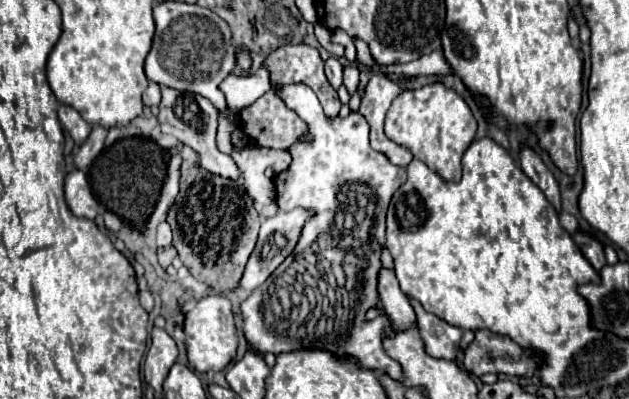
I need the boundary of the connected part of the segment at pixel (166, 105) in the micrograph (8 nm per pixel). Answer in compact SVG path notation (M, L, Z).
M165 87L163 89L163 101L159 105L157 121L159 121L163 133L177 137L181 143L189 145L199 155L199 167L201 169L205 169L213 175L221 175L225 179L233 179L233 181L241 177L241 171L239 171L237 163L233 161L233 157L227 153L221 153L217 149L217 143L215 143L217 109L213 107L213 103L209 103L209 99L195 95L195 93L185 93L185 91Z

